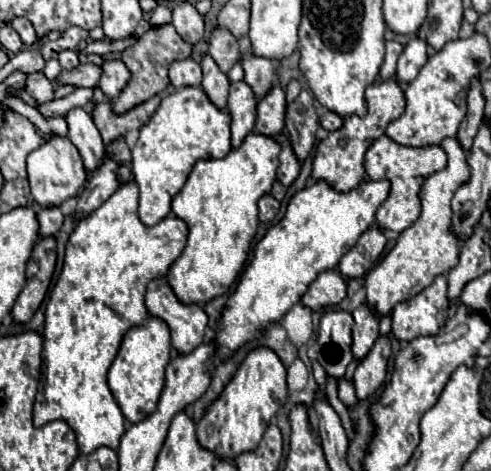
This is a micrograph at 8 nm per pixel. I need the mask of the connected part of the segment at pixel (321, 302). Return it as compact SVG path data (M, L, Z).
M327 270L317 276L317 280L303 294L301 302L313 310L321 312L327 306L337 306L347 294L347 284L337 270Z

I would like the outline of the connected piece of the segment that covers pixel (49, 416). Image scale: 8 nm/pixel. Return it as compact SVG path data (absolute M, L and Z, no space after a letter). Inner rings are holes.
M133 180L119 186L103 206L79 220L67 242L65 264L45 310L43 364L33 406L37 428L53 420L65 420L75 432L81 454L89 454L99 446L117 450L125 432L125 418L107 386L107 370L125 332L149 318L145 308L147 284L167 274L185 242L187 226L173 214L153 228L139 220L137 184Z

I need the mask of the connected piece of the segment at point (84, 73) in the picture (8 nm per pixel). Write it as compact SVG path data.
M79 64L73 70L63 70L61 76L57 80L53 80L55 84L73 84L73 86L97 86L101 78L101 66L99 64Z

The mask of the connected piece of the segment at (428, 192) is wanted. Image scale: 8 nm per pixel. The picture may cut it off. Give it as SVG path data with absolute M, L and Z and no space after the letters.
M445 138L439 144L447 154L447 166L431 176L425 178L419 198L421 198L421 214L413 226L401 232L397 244L391 248L391 252L365 276L365 288L367 288L367 304L371 310L383 314L389 314L397 302L409 300L417 292L425 290L435 276L447 274L451 268L457 266L459 260L459 236L451 230L451 198L457 192L461 184L469 180L469 164L467 154L457 144L457 138Z

